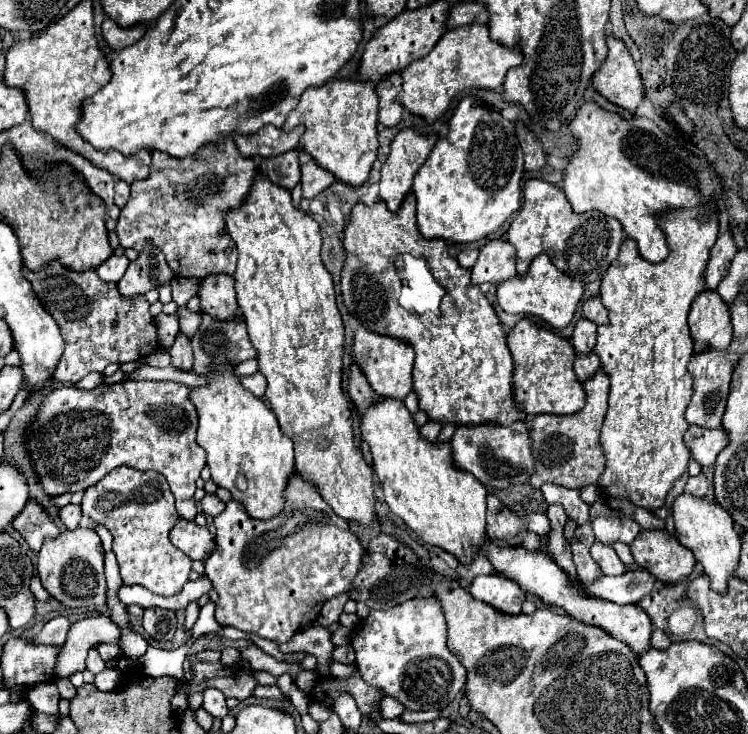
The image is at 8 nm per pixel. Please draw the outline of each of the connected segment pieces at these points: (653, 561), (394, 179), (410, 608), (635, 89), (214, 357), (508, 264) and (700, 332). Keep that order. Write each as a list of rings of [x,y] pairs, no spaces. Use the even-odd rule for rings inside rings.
[[[642,529],[642,535],[638,535],[638,539],[630,545],[634,561],[650,571],[658,581],[662,583],[678,583],[682,579],[686,579],[692,569],[694,569],[694,555],[690,555],[690,551],[686,551],[686,547],[682,547],[682,543],[678,543],[674,533],[668,533],[668,529]]]
[[[404,127],[402,131],[398,131],[398,135],[392,139],[390,143],[390,153],[388,159],[382,165],[382,177],[380,177],[380,197],[382,201],[386,201],[390,211],[398,211],[402,199],[410,193],[412,189],[412,179],[416,175],[416,171],[420,169],[420,165],[426,161],[428,153],[432,151],[434,143],[436,143],[436,135],[422,135],[418,133],[416,127]]]
[[[420,597],[406,603],[400,603],[388,611],[370,611],[370,615],[358,623],[358,627],[352,631],[350,645],[356,653],[356,667],[366,683],[372,687],[378,687],[384,691],[384,695],[394,697],[410,711],[428,711],[428,709],[444,709],[458,691],[464,687],[466,681],[466,669],[456,659],[456,655],[450,653],[446,645],[448,627],[442,615],[442,605],[438,597]]]
[[[608,35],[606,45],[608,55],[602,61],[600,69],[594,73],[592,85],[608,101],[634,113],[644,97],[644,87],[636,63],[618,37]]]
[[[202,313],[202,327],[192,339],[194,349],[194,373],[206,373],[208,365],[242,363],[256,357],[256,351],[248,339],[244,319],[220,321]]]
[[[506,239],[488,241],[478,255],[476,265],[472,267],[472,283],[492,283],[498,285],[504,279],[516,275],[516,251],[514,245]]]
[[[716,291],[698,293],[688,315],[688,325],[696,353],[708,347],[726,349],[732,341],[730,307]]]

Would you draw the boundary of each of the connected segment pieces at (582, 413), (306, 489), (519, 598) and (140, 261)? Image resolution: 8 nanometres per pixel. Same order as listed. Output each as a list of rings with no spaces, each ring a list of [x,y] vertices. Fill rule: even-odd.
[[[598,369],[586,383],[586,405],[574,415],[536,415],[532,419],[532,439],[534,439],[534,459],[536,473],[530,479],[534,489],[540,489],[544,483],[558,483],[564,487],[580,489],[586,485],[598,485],[606,459],[600,445],[600,427],[608,409],[608,389],[610,377]]]
[[[300,473],[292,475],[286,485],[286,507],[280,515],[268,521],[256,521],[246,515],[242,503],[230,499],[226,509],[214,517],[216,525],[216,551],[206,561],[206,575],[214,583],[220,599],[216,607],[216,621],[230,625],[246,633],[254,633],[276,641],[278,645],[288,643],[298,627],[310,625],[320,615],[322,605],[342,593],[352,591],[354,575],[362,565],[364,549],[360,539],[350,529],[350,521],[332,513],[330,505],[318,495],[318,489],[306,481]]]
[[[480,575],[472,581],[470,595],[474,599],[486,601],[494,609],[510,615],[518,615],[524,603],[524,593],[518,583],[504,575]]]
[[[146,243],[146,247],[138,251],[138,259],[130,261],[128,271],[118,281],[118,289],[124,297],[144,295],[152,289],[158,289],[160,285],[168,285],[172,279],[174,273],[170,271],[162,251],[152,247],[152,243]]]

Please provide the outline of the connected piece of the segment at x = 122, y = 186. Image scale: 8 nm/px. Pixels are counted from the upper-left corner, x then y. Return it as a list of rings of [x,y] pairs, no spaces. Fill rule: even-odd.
[[[116,181],[116,205],[122,209],[128,201],[128,195],[130,195],[130,185],[124,183],[124,181]]]

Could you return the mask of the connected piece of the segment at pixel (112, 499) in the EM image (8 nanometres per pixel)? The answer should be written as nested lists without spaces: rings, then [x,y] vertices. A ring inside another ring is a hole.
[[[116,467],[94,487],[86,489],[82,511],[112,533],[112,551],[118,559],[124,585],[142,585],[160,597],[174,597],[182,591],[192,569],[192,559],[170,543],[170,527],[174,527],[180,517],[164,475]]]

